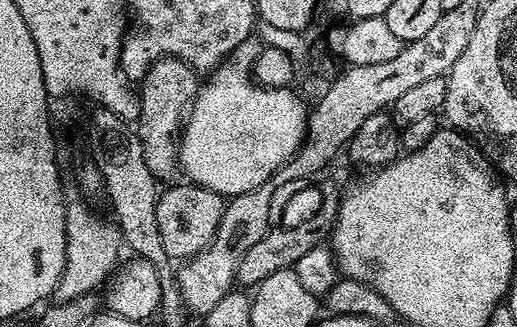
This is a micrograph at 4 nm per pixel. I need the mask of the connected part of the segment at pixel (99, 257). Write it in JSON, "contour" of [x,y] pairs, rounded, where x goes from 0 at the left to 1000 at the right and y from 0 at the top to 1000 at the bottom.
{"contour":[[[133,612],[124,633],[124,682],[128,804],[116,859],[108,872],[104,908],[110,924],[141,920],[153,908],[184,899],[188,893],[184,884],[211,856],[213,838],[228,810],[228,795],[224,798],[226,703],[215,685],[209,691],[205,679],[193,676],[191,657],[166,618]]]}

